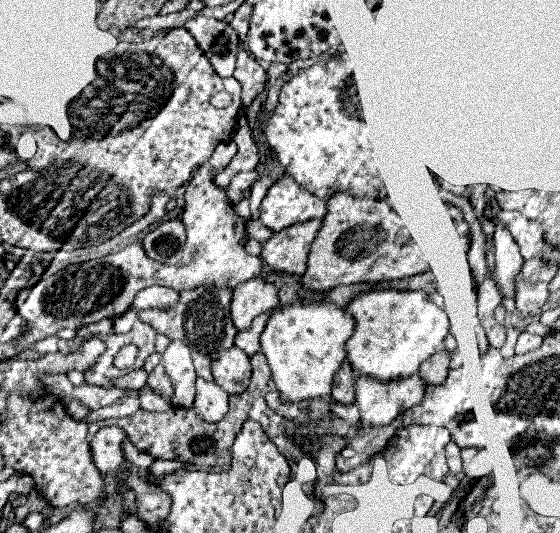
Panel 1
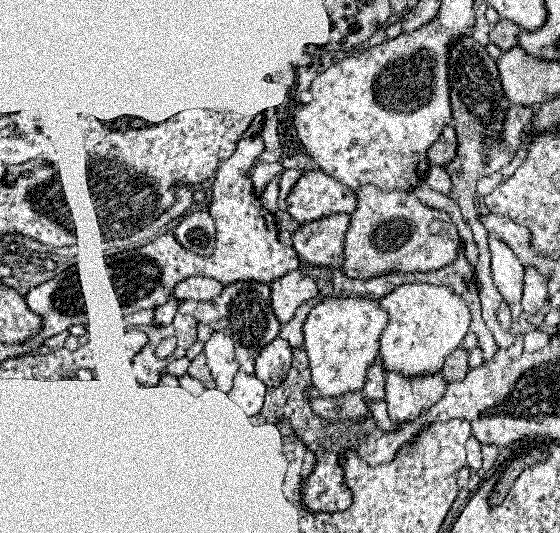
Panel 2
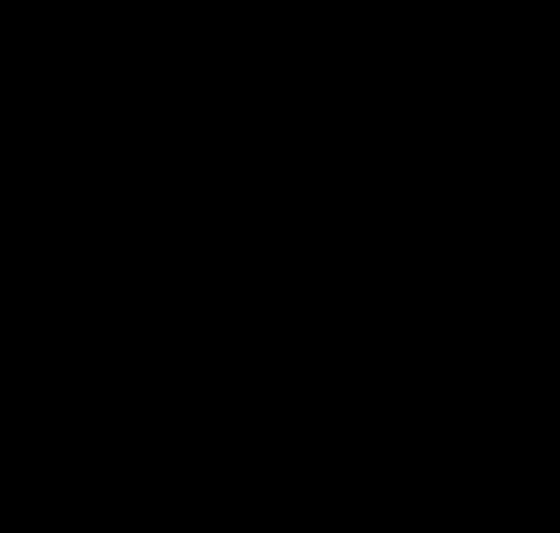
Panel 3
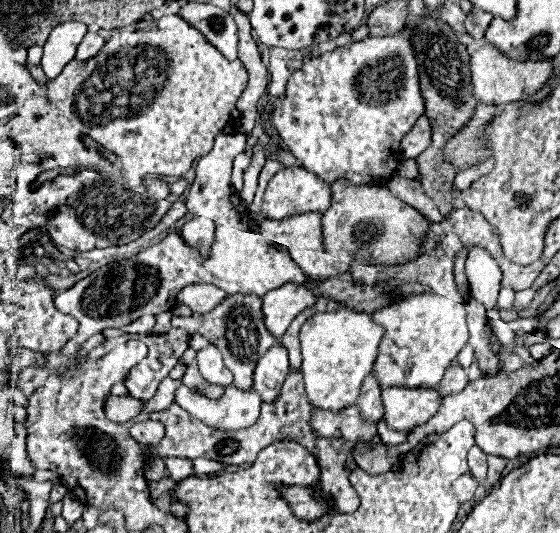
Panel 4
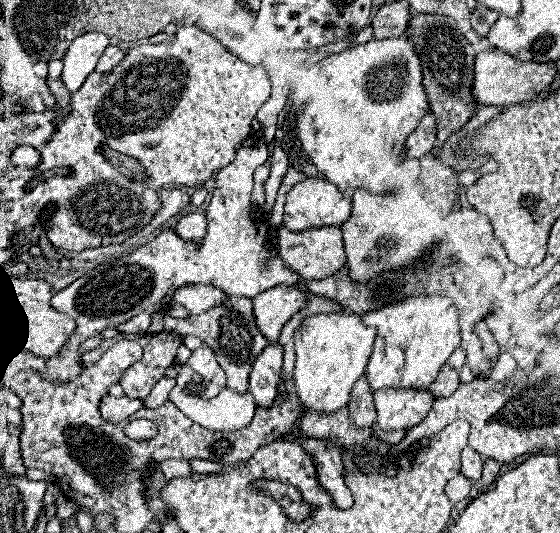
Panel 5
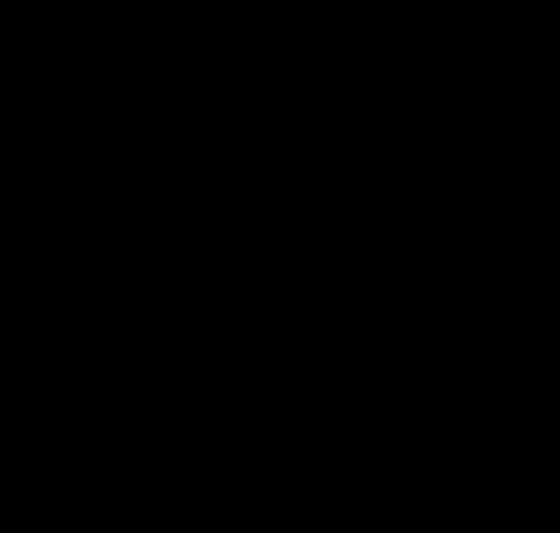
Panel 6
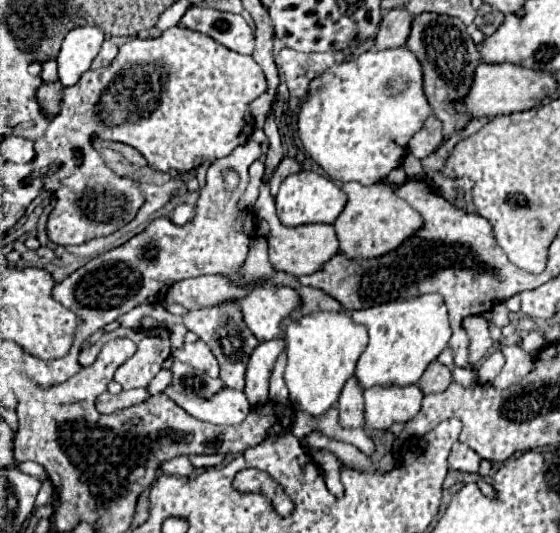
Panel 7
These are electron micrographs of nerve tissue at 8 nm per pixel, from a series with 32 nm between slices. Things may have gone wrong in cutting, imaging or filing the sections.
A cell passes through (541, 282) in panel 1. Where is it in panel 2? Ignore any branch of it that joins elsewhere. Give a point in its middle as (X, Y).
(535, 297)

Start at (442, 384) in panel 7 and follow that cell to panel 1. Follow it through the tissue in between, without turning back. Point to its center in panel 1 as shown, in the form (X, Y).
(433, 372)

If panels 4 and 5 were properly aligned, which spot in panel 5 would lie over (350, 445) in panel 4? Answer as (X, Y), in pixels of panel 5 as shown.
(344, 445)

